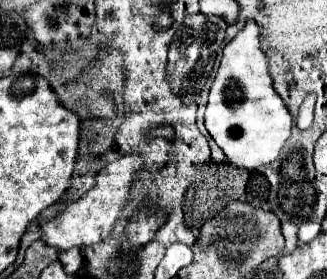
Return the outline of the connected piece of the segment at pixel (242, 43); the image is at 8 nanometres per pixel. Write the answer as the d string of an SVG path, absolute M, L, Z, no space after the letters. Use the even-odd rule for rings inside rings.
M248 21L246 27L224 47L216 79L210 87L206 129L216 145L224 151L230 165L254 171L278 159L290 137L292 125L294 117L286 109L286 103L280 99L280 95L274 91L258 25Z

